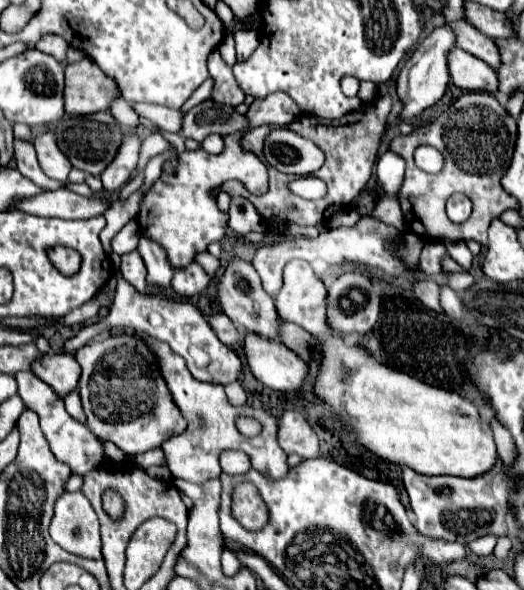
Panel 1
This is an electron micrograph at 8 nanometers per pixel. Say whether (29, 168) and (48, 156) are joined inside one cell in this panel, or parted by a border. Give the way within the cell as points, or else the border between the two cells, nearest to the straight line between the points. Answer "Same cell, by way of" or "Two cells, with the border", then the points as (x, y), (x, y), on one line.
Two cells, with the border (33, 142), (36, 151), (36, 156), (38, 159), (38, 164), (41, 166), (42, 172), (49, 179), (54, 179), (62, 182), (67, 181)

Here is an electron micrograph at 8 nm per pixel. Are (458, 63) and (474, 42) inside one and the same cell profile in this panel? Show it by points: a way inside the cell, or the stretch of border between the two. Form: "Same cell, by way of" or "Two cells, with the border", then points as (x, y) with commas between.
Two cells, with the border (455, 45), (459, 49), (482, 59), (489, 67), (499, 71)

